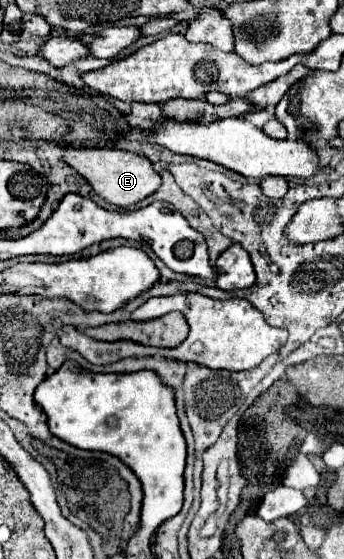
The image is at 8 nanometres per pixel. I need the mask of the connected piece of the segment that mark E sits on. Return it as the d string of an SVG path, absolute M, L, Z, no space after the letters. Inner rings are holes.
M66 145L62 151L62 159L70 167L74 167L102 199L106 199L108 203L118 205L118 207L134 205L134 203L142 201L144 197L152 195L160 187L160 175L156 175L152 163L146 161L144 155L138 155L132 151L122 151L122 149L114 149L114 147L104 147L104 149L80 147L80 149L76 149L76 147Z

